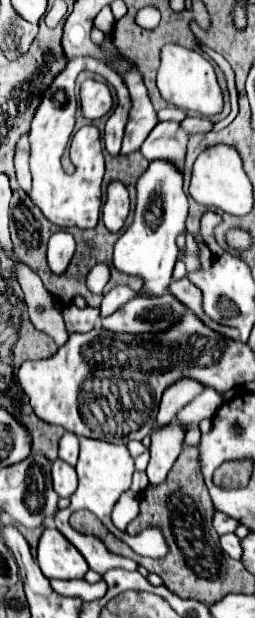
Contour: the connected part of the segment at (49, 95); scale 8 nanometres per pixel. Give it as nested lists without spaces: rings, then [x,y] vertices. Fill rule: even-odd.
[[[81,56],[81,58],[71,58],[67,60],[65,68],[53,78],[53,82],[49,84],[49,88],[45,90],[43,98],[41,98],[41,104],[31,120],[31,128],[29,128],[29,144],[31,144],[31,154],[29,154],[29,168],[31,168],[31,178],[33,178],[33,186],[31,186],[31,192],[29,192],[29,198],[35,202],[37,208],[41,208],[43,216],[61,226],[61,228],[71,228],[71,226],[77,226],[77,228],[95,228],[97,226],[97,220],[99,220],[101,214],[102,203],[102,190],[101,184],[103,180],[103,145],[101,144],[101,136],[99,136],[99,130],[95,126],[83,126],[81,130],[75,132],[75,136],[71,138],[73,134],[73,126],[75,126],[75,112],[79,108],[79,100],[75,98],[75,78],[81,70],[91,70],[91,68],[101,68],[101,76],[105,80],[109,80],[117,92],[117,108],[115,112],[109,116],[109,120],[105,125],[104,143],[105,149],[112,156],[117,156],[119,150],[121,150],[121,140],[123,140],[123,130],[125,130],[125,120],[127,120],[127,114],[129,114],[129,92],[123,84],[123,80],[117,76],[117,72],[109,70],[101,60],[97,58],[91,58],[91,56]],[[71,138],[71,162],[75,164],[75,174],[69,175],[63,172],[61,168],[61,156],[67,148],[67,142]]]

